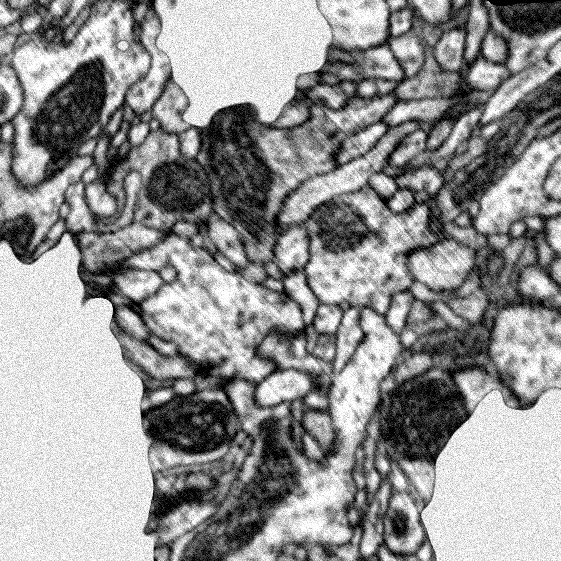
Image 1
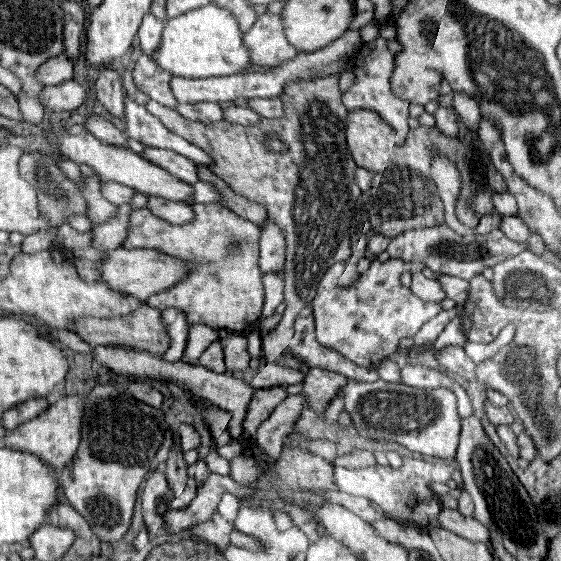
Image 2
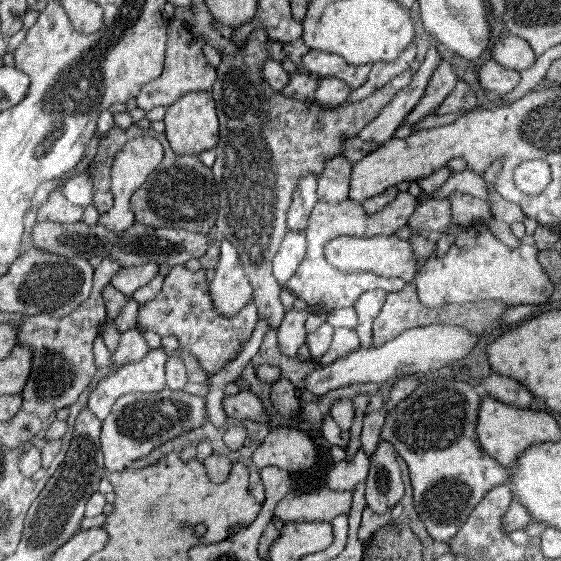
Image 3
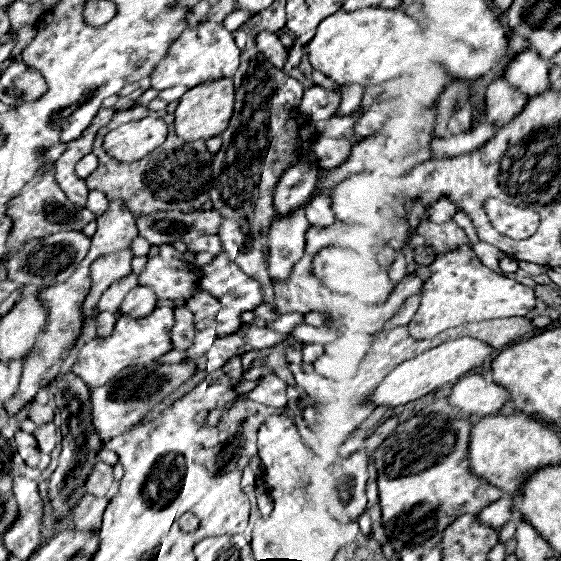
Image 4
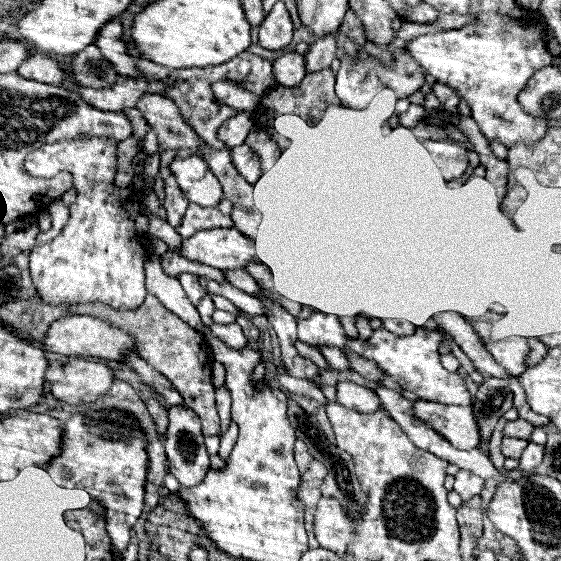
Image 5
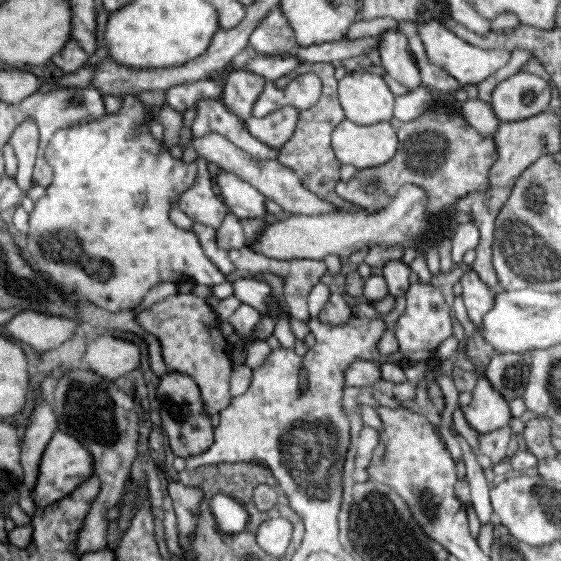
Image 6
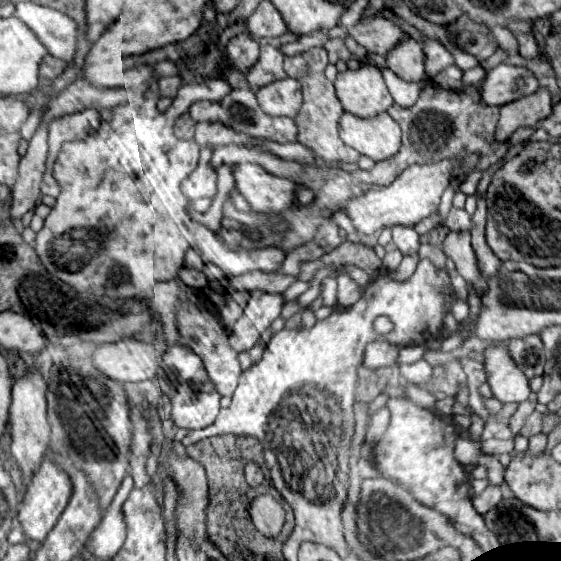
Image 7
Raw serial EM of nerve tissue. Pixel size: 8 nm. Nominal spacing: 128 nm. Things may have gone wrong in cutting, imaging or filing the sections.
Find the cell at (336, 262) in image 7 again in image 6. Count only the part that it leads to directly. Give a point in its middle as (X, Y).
(354, 284)

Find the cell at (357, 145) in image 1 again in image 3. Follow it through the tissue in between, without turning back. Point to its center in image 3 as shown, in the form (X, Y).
(380, 130)

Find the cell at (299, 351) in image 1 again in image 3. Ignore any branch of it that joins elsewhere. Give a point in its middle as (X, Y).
(265, 142)

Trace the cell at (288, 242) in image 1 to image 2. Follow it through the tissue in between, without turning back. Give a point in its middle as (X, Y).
(273, 244)

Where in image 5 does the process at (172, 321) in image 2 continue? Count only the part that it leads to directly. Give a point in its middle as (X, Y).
(253, 508)

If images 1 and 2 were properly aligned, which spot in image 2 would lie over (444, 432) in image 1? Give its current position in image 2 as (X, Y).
(112, 437)

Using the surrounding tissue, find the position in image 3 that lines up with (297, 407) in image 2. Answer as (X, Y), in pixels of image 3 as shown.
(269, 422)

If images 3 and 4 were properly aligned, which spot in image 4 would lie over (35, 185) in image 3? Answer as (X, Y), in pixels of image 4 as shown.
(40, 165)

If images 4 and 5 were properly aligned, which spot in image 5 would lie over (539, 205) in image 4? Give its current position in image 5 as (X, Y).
(14, 151)

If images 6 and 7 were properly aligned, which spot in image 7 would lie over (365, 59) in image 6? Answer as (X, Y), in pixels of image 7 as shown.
(357, 49)

